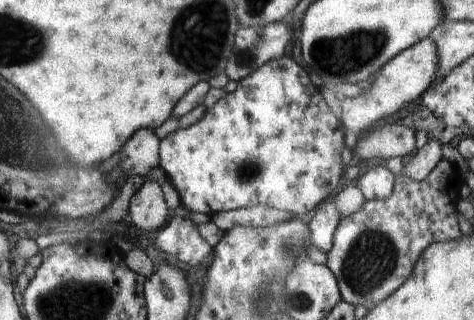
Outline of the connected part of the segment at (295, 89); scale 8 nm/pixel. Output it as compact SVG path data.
M281 56L269 63L265 63L250 73L245 79L238 81L237 88L232 93L224 94L211 109L205 110L203 117L190 127L178 128L173 133L160 140L160 167L169 183L177 189L182 207L189 212L203 213L203 215L213 215L219 211L229 211L240 207L253 207L253 205L268 205L293 213L295 216L309 213L321 201L331 195L339 182L343 182L345 163L341 160L341 152L345 149L344 127L340 119L333 114L333 111L325 103L325 96L321 94L321 88L315 86L309 79L309 75L301 64L289 56Z

